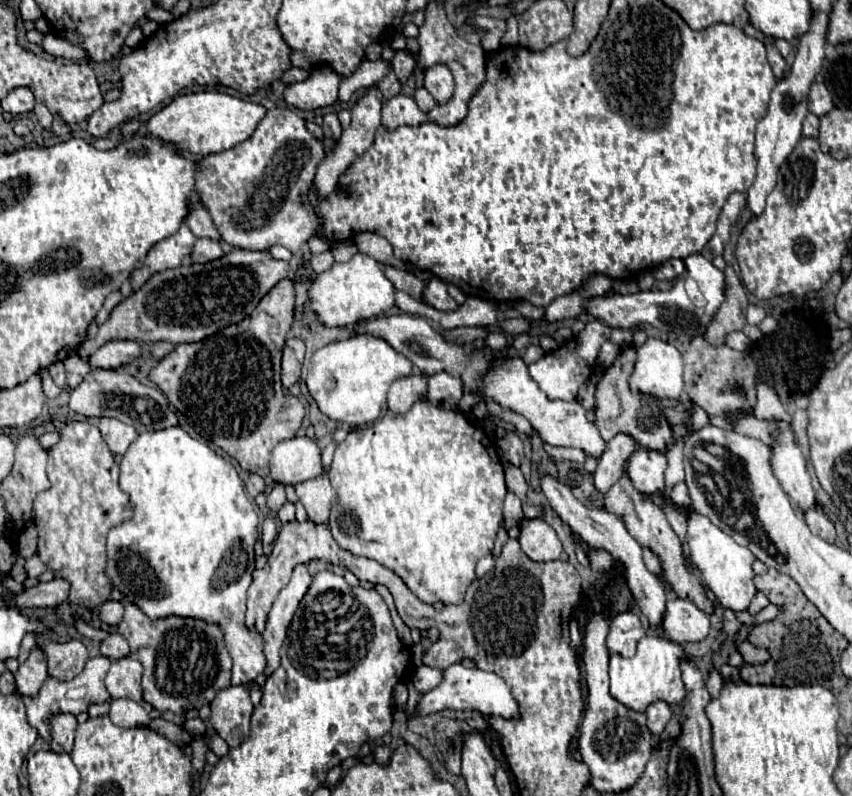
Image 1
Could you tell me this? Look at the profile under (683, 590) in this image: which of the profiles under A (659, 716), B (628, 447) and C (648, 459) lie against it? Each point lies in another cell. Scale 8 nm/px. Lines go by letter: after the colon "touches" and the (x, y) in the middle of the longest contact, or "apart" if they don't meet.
A: apart
B: touches (613, 483)
C: touches (633, 484)

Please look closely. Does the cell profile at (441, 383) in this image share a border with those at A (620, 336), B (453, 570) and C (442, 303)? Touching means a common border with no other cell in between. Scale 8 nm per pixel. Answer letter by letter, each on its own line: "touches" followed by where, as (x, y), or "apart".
A: apart
B: touches (435, 405)
C: apart

